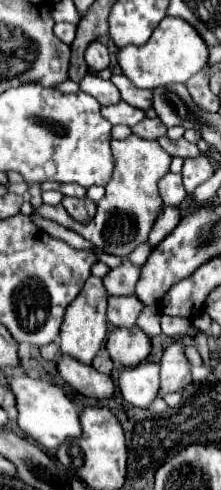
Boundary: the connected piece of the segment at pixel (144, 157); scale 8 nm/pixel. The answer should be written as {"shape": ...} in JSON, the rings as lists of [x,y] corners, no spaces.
{"shape":[[[132,134],[126,140],[112,140],[112,160],[114,172],[106,186],[106,196],[98,202],[98,212],[92,222],[72,222],[72,216],[62,206],[42,204],[38,214],[62,224],[68,230],[78,232],[100,252],[126,258],[130,252],[134,252],[140,244],[148,240],[148,234],[156,218],[164,210],[164,202],[160,202],[158,180],[164,174],[168,174],[172,158],[156,140],[142,140],[136,134]]]}

